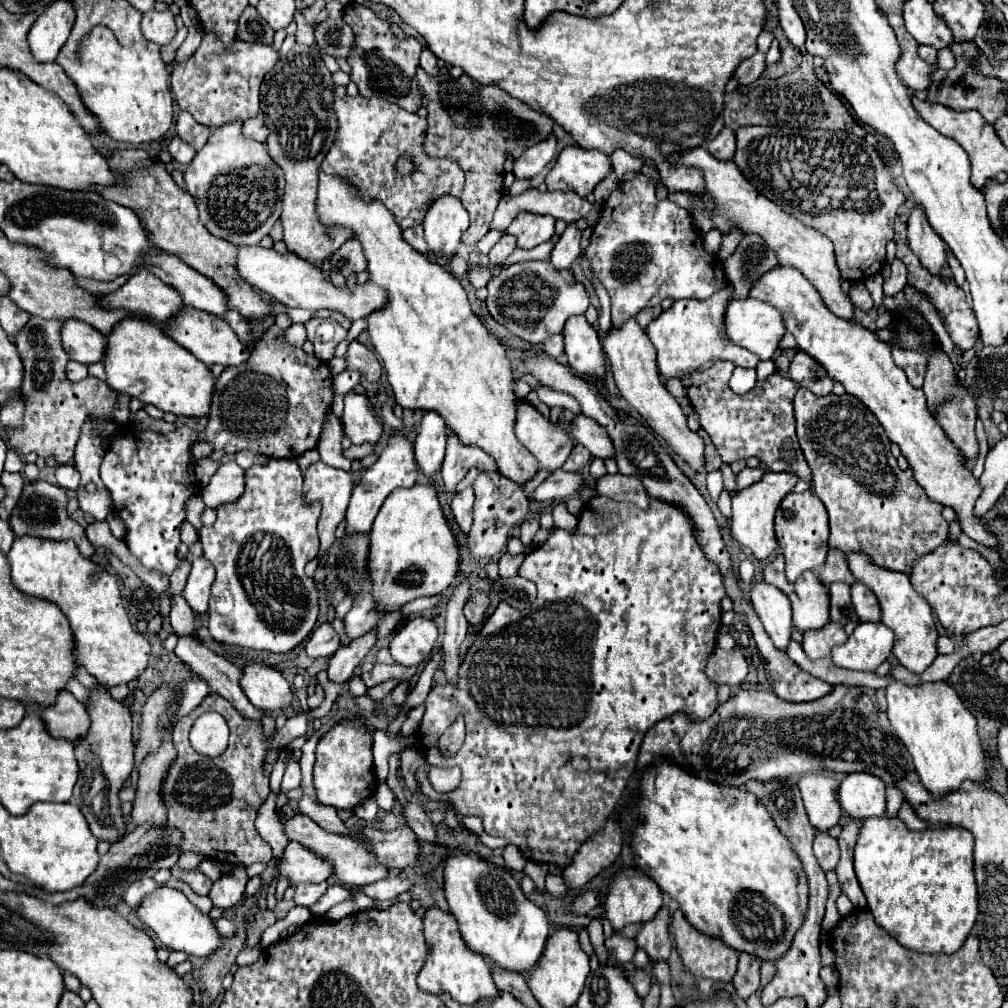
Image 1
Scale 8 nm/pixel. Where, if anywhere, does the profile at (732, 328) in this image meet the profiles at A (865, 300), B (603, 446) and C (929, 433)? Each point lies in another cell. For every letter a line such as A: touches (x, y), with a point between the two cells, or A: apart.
A: apart
B: apart
C: touches (774, 307)

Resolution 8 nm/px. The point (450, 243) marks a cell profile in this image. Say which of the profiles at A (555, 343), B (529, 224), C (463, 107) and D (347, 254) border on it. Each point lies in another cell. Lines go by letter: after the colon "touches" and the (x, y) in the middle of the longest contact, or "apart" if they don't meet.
A: apart
B: apart
C: touches (468, 217)
D: apart

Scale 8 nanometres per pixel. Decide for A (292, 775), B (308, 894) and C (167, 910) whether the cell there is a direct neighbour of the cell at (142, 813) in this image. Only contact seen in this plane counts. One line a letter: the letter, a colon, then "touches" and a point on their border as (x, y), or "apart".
A: apart
B: apart
C: apart

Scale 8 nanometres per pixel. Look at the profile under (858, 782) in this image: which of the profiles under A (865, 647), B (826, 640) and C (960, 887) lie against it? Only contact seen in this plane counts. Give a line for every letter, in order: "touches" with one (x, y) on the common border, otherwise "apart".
A: apart
B: apart
C: touches (873, 817)

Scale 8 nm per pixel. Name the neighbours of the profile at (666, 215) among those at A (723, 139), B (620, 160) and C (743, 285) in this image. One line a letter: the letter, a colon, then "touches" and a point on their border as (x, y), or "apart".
A: apart
B: touches (629, 179)
C: touches (724, 272)

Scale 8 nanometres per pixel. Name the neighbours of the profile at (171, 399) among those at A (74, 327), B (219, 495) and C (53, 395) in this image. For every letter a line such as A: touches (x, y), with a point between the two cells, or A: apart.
A: touches (106, 348)
B: apart
C: touches (110, 387)

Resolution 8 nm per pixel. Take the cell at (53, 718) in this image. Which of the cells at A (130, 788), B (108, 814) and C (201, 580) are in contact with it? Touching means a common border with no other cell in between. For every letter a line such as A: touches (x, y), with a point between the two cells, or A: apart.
A: apart
B: touches (89, 725)
C: apart

